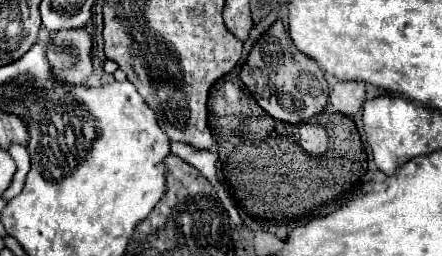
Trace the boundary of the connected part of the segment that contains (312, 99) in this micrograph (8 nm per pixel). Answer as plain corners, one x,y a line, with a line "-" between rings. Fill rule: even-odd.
281,20
273,22
273,26
257,38
245,64
241,66
239,78
267,114
289,124
305,122
323,112
329,98
329,86
321,68
307,54
295,50
295,44

